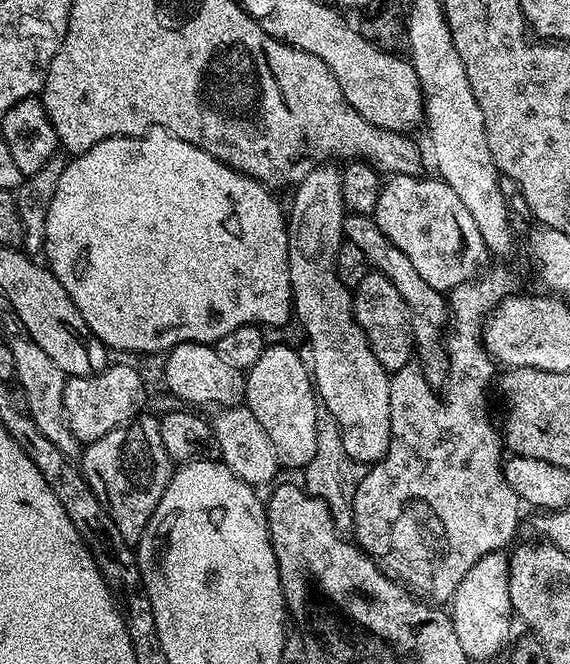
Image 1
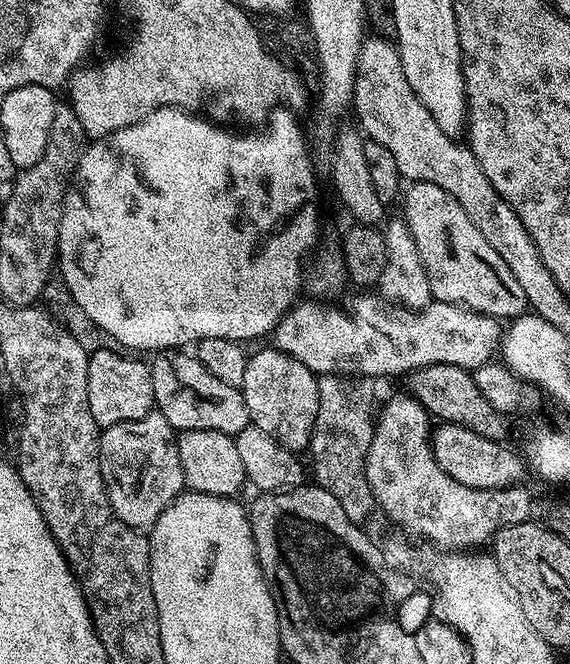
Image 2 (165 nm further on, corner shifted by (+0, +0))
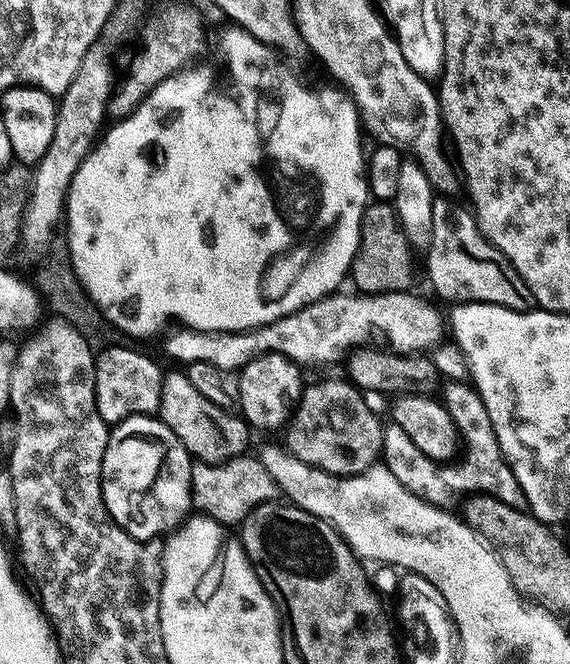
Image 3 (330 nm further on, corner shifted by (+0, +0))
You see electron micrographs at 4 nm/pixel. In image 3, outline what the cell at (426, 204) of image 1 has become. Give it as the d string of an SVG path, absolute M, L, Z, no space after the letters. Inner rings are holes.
M438 198L434 202L434 238L426 250L428 280L433 290L451 302L497 304L515 312L529 311L534 304L530 286L482 235L475 216L461 204L455 204L452 198Z

